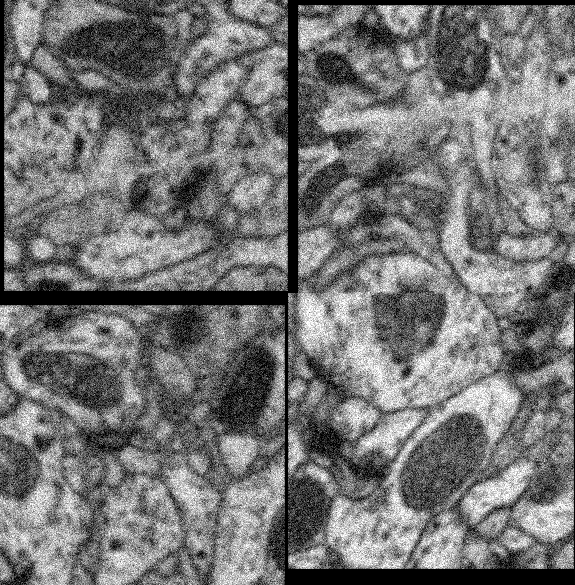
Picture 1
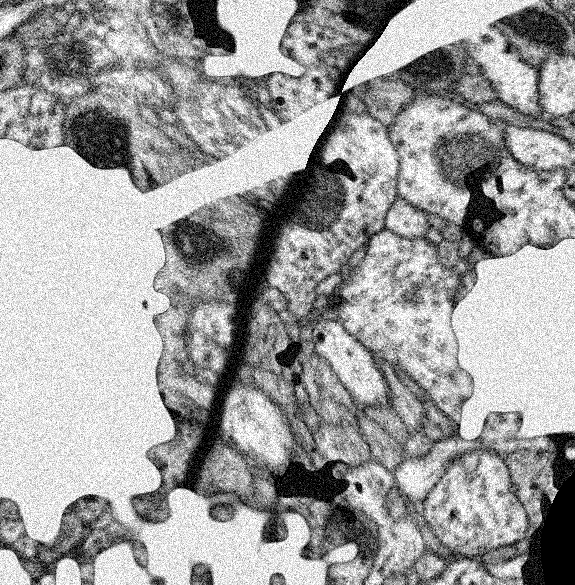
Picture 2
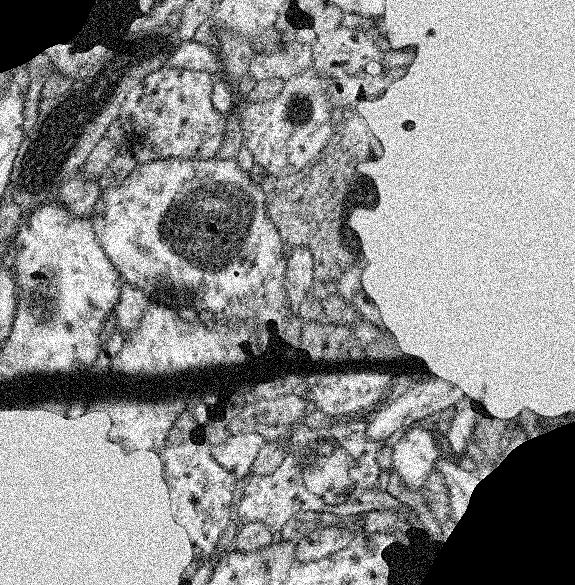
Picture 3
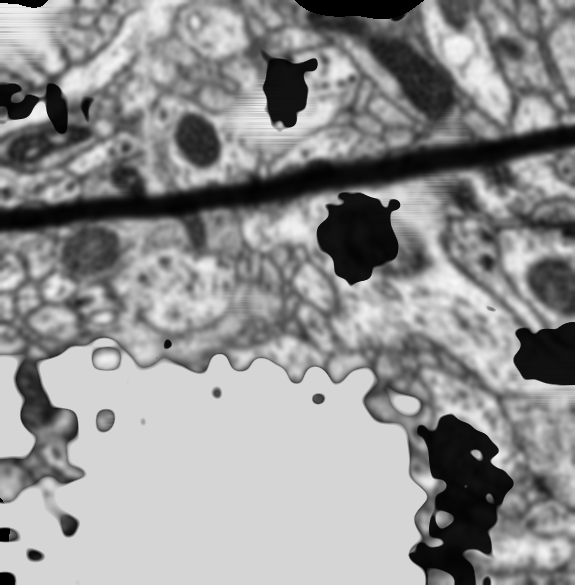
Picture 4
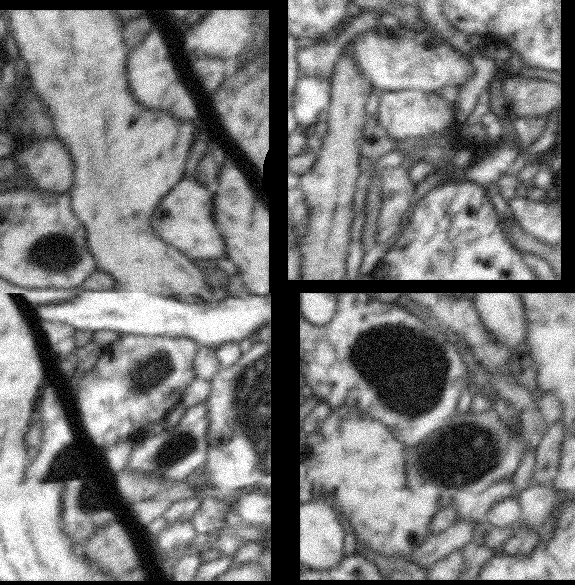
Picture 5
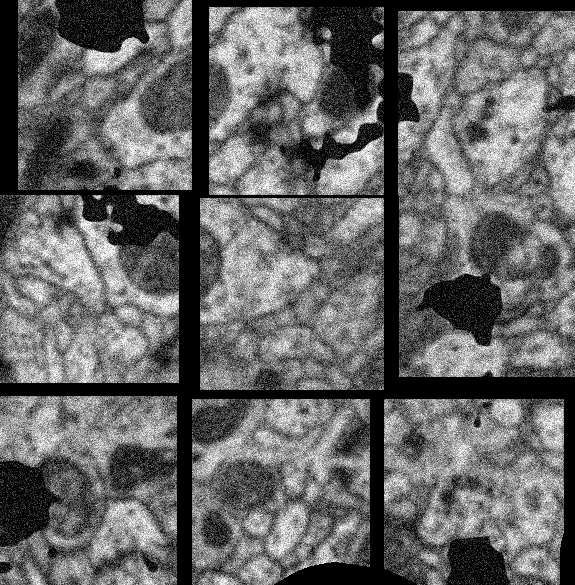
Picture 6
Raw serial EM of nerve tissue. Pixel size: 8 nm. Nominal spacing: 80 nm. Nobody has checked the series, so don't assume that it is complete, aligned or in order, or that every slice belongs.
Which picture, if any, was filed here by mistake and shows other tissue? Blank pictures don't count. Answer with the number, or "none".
5

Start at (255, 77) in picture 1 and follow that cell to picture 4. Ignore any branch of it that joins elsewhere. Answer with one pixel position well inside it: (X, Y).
(49, 321)

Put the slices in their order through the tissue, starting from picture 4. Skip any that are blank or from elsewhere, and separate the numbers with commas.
4, 3, 2, 6, 1

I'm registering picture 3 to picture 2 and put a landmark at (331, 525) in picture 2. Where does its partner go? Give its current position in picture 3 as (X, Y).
(332, 443)

